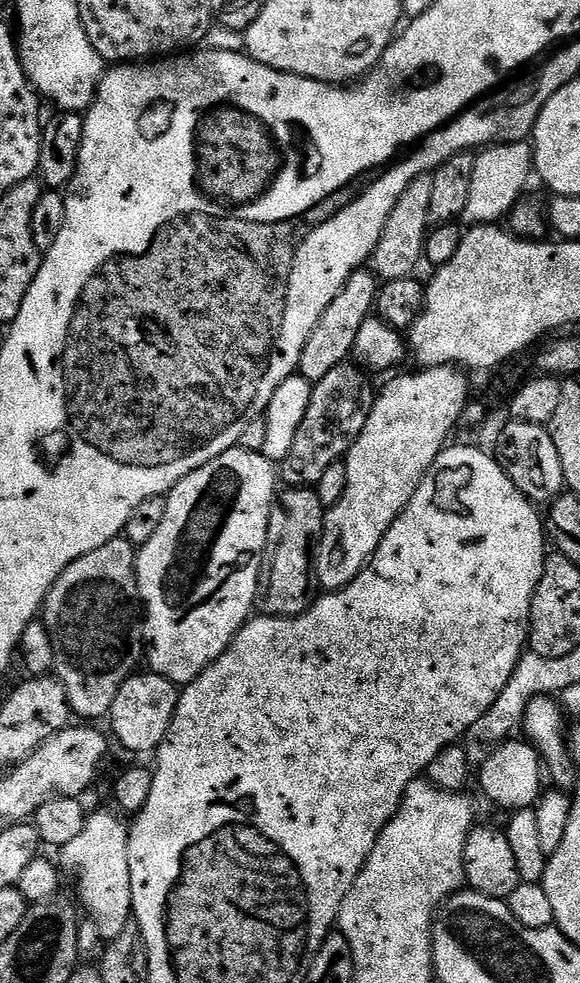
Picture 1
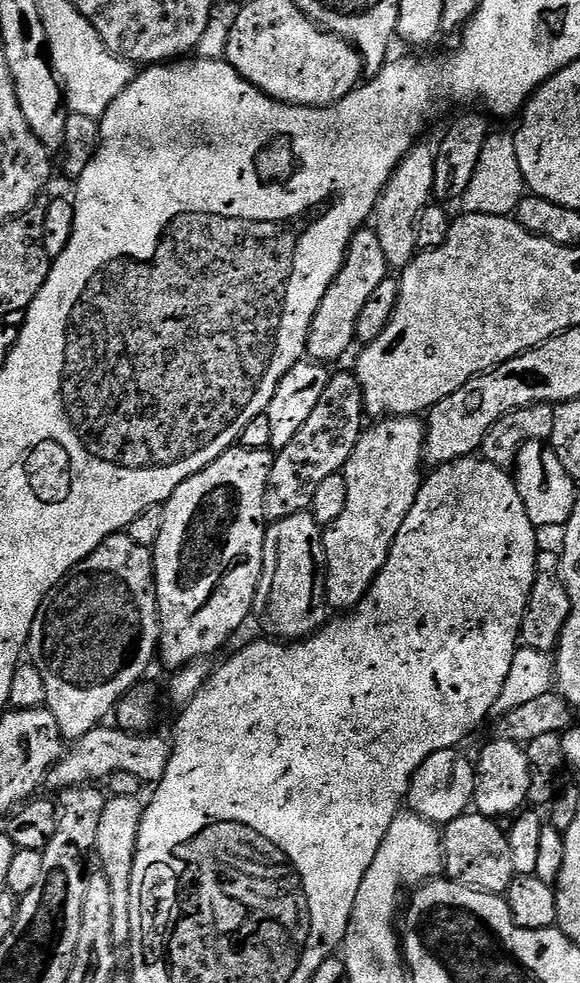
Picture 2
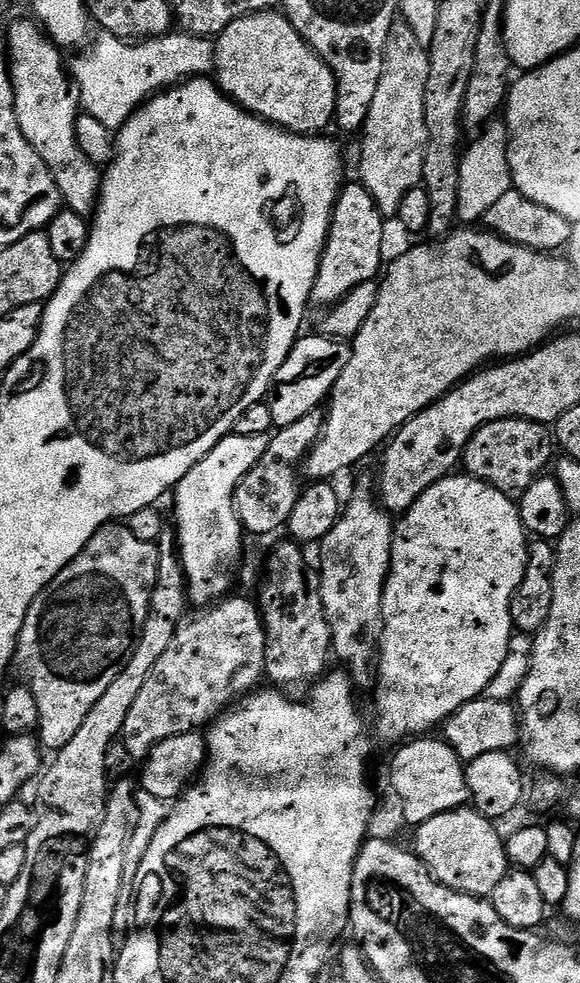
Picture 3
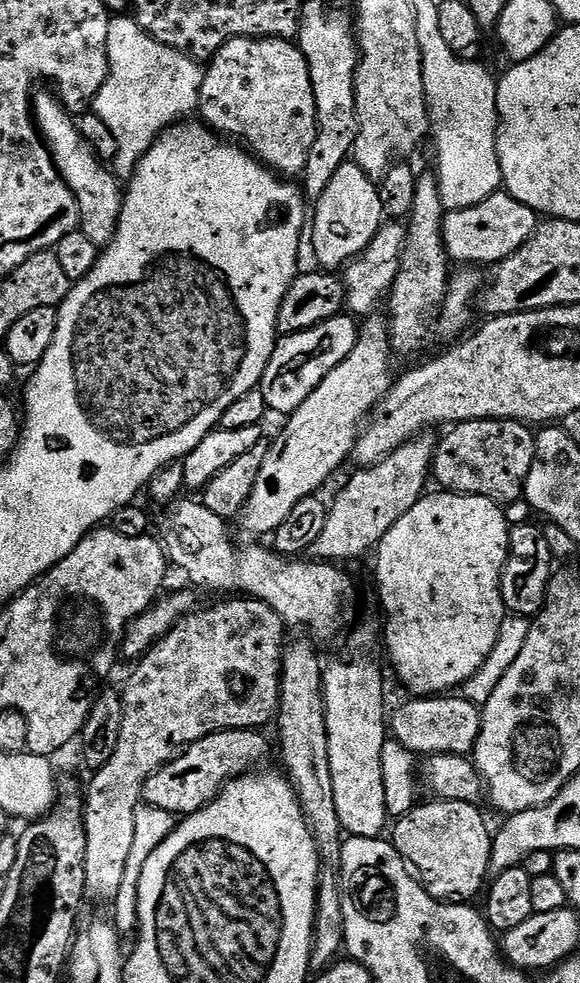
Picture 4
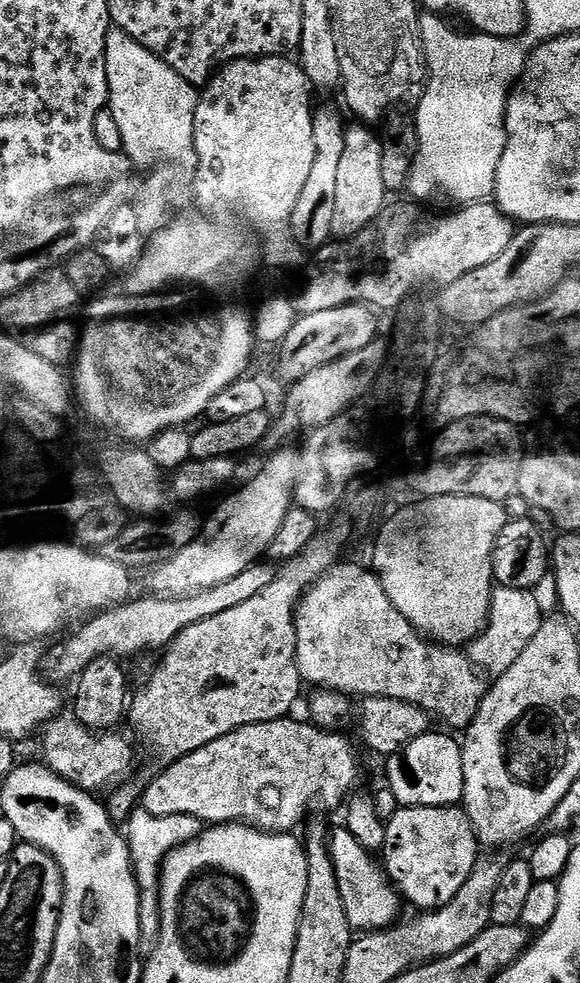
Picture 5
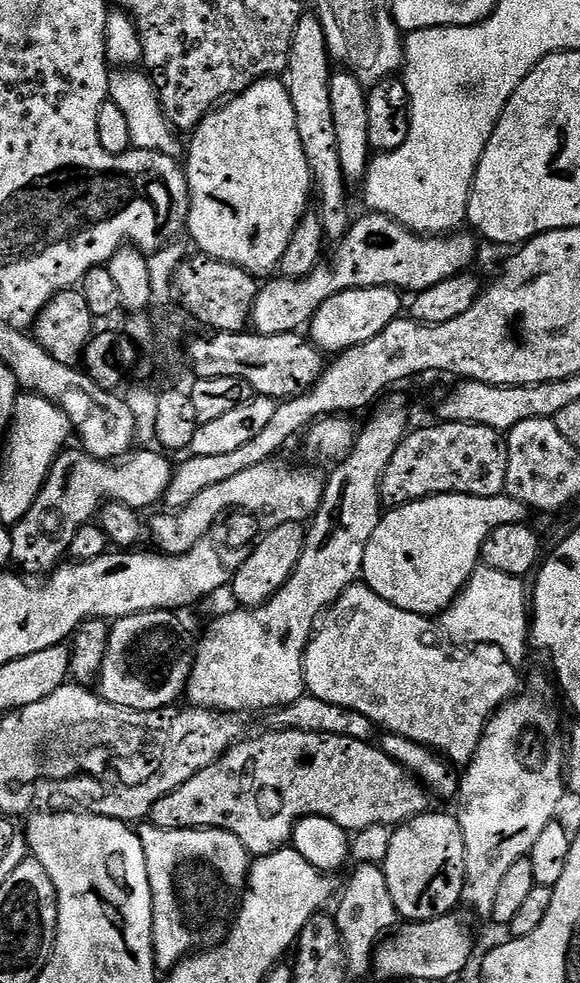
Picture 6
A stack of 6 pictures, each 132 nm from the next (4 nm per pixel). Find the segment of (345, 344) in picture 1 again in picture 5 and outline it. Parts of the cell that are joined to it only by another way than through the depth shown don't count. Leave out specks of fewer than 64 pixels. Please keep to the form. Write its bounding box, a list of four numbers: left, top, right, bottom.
[330,122,386,242]

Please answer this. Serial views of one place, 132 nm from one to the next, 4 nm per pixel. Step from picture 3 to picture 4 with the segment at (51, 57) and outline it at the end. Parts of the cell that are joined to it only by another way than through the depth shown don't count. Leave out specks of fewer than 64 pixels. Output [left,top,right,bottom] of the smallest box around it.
[31,91,125,250]

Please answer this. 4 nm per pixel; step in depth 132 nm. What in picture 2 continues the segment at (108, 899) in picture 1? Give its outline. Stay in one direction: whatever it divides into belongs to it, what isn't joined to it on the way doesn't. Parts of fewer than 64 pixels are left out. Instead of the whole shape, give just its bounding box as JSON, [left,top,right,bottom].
[95,795,145,949]

